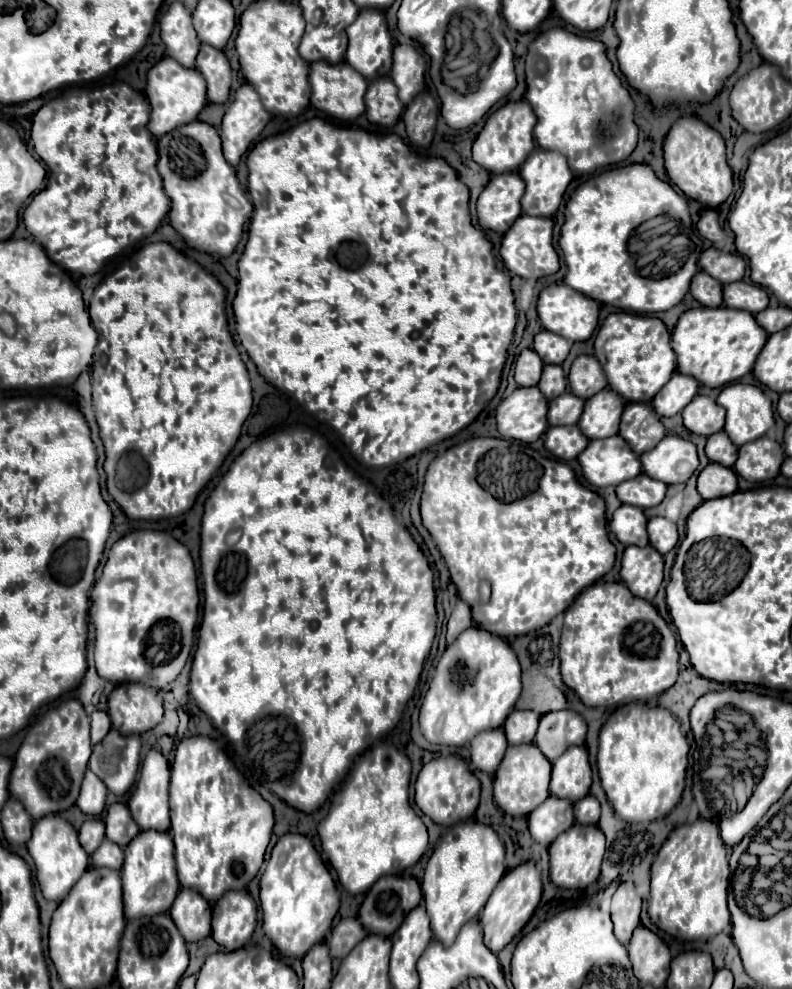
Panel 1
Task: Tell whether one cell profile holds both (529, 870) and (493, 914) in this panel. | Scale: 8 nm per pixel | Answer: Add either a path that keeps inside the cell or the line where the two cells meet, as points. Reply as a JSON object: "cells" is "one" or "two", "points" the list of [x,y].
{"cells":"one","points":[[508,890]]}

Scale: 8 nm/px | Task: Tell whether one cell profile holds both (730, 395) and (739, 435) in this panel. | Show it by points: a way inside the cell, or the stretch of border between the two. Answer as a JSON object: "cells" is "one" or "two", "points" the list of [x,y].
{"cells":"one","points":[[735,428]]}

